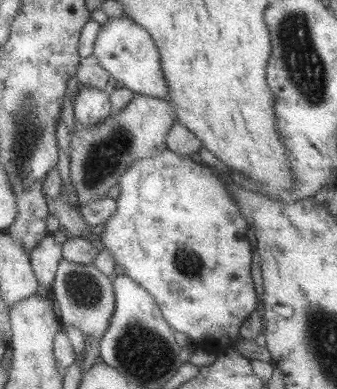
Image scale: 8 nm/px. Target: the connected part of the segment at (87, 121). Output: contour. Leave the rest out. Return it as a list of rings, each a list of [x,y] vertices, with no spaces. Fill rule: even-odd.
[[[83,86],[78,89],[79,93],[72,101],[73,120],[87,128],[101,124],[112,112],[109,93]]]

